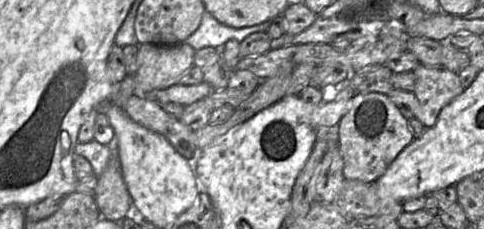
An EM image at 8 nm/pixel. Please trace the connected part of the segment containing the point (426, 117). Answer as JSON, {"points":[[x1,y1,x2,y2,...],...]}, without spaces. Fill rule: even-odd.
{"points":[[419,64,413,74,413,93,418,100,416,119,430,128,436,124,442,108,465,89,460,83,459,74,444,67]]}

